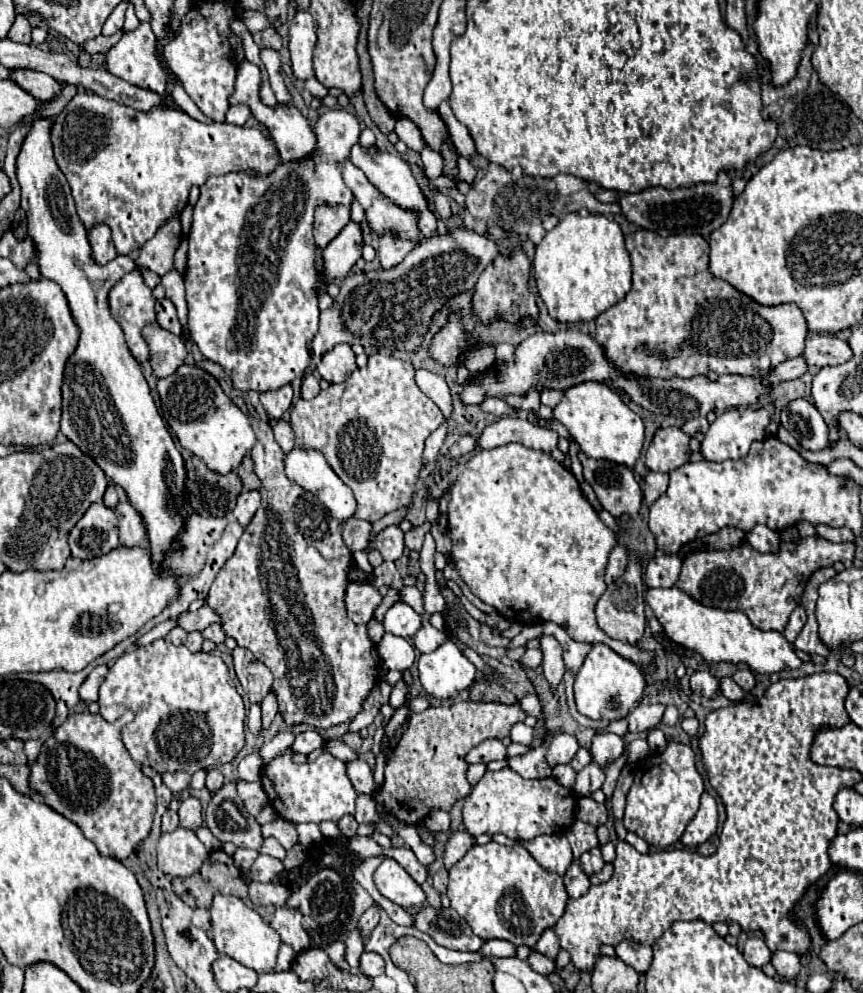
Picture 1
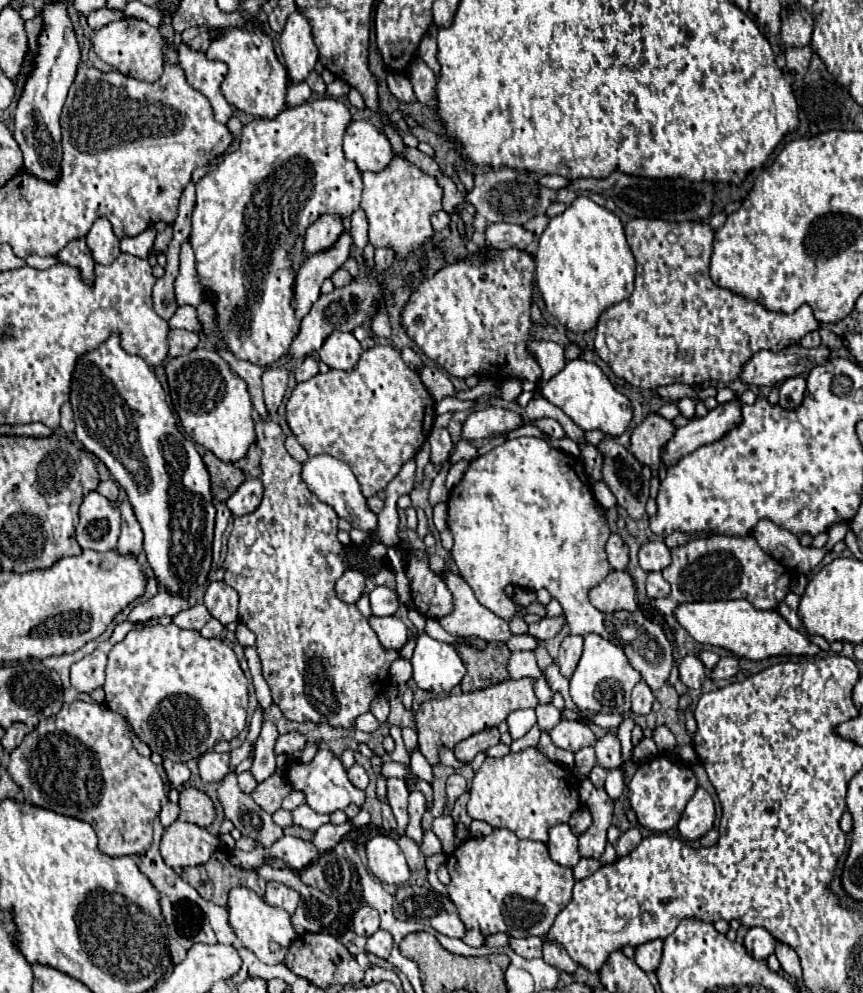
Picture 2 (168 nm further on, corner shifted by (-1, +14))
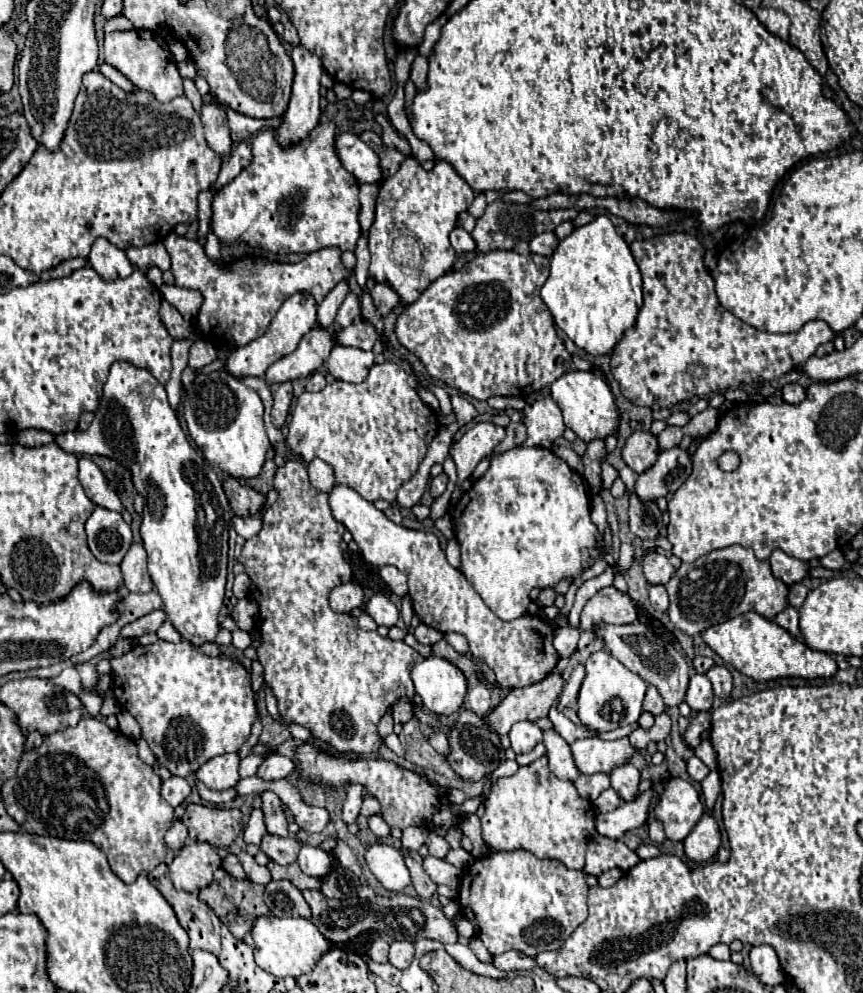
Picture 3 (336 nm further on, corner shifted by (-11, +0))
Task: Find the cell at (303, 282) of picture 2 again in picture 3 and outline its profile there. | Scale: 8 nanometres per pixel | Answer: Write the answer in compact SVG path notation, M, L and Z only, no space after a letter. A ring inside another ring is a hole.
M297 292L297 294L289 296L289 298L283 302L283 306L279 308L279 312L277 312L277 316L273 318L271 326L267 328L267 332L265 332L261 338L253 340L253 342L247 344L247 346L235 348L235 350L231 352L231 356L229 356L227 362L225 362L225 370L231 372L231 374L237 376L237 378L243 378L243 376L261 376L261 378L263 378L263 376L265 376L265 370L267 370L273 362L277 362L279 358L291 354L291 352L299 346L301 338L303 338L315 324L317 324L317 302L315 302L315 298L309 296L309 294L305 294L305 292Z

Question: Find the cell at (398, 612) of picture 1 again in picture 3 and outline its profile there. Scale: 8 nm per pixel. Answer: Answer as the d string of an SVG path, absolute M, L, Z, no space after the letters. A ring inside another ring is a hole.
M375 594L369 602L367 602L367 608L365 612L379 624L379 626L395 626L397 620L399 620L399 610L397 606L383 594Z

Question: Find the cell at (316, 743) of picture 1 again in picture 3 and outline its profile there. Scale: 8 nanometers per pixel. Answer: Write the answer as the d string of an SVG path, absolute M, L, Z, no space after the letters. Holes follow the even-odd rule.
M269 754L261 764L257 776L263 780L279 780L279 778L287 778L295 770L297 770L297 764L291 758L283 754Z

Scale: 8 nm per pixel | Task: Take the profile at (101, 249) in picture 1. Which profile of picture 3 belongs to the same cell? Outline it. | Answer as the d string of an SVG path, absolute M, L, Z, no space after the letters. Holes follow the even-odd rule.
M105 238L95 240L95 244L91 248L91 254L89 254L89 264L105 280L127 278L133 272L133 264L125 256L125 252L119 250L117 246L113 246Z

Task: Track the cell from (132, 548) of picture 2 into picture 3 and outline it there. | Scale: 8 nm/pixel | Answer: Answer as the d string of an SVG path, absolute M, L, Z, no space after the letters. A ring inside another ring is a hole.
M133 544L121 562L123 584L129 592L149 592L153 582L147 572L147 554L143 544Z

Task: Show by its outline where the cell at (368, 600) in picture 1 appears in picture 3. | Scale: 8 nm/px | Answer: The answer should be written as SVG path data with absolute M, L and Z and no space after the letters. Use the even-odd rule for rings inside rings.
M347 582L347 584L337 586L331 592L331 598L329 600L331 600L331 608L335 612L351 612L351 610L363 606L365 594L363 594L363 588L359 584Z

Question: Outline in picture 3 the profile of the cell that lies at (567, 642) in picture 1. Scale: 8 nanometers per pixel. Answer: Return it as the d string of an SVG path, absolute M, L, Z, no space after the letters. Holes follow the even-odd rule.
M579 664L573 672L571 672L571 678L567 680L561 696L559 696L559 702L563 706L569 706L569 708L575 708L577 706L577 696L579 696L579 688L583 684L583 678L585 678L585 666Z

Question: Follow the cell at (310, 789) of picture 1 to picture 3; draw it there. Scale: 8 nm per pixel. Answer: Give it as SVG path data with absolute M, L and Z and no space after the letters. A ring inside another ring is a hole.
M381 814L369 816L369 828L373 830L373 834L375 834L377 838L387 838L387 836L389 836L389 826L387 826L387 822L381 818Z

